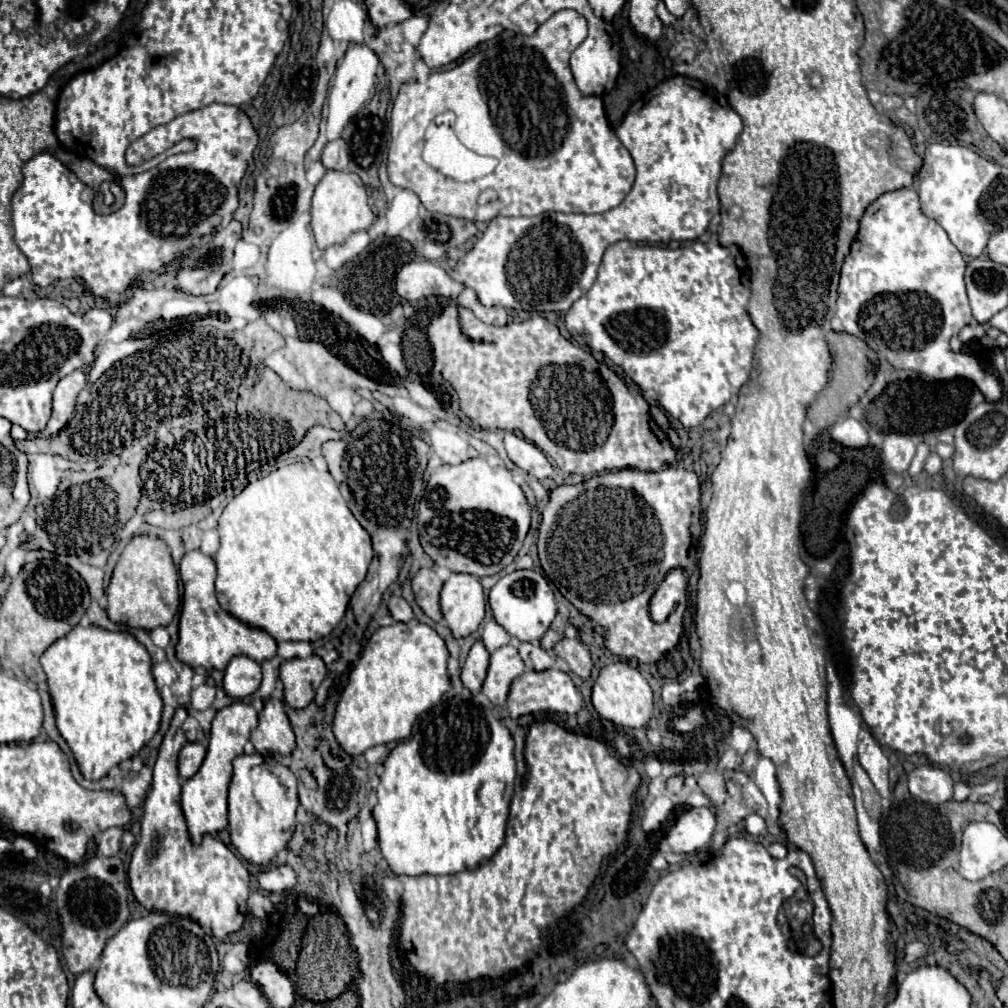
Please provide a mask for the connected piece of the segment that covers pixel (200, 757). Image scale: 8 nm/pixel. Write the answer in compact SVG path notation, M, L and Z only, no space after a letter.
M187 742L179 752L179 776L181 780L189 780L199 766L203 764L207 748L199 742Z

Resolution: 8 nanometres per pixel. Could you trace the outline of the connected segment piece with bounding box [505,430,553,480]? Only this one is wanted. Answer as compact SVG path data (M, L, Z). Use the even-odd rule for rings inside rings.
M511 430L505 432L505 450L509 458L529 476L535 476L539 480L553 476L553 466L549 464L545 454L535 444L515 436Z

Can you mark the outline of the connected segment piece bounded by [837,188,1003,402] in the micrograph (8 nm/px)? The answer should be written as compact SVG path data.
M901 188L879 196L863 214L857 238L851 244L851 254L841 268L837 316L843 322L843 330L867 342L877 354L887 358L899 370L915 370L924 381L971 380L989 402L997 402L1003 396L1003 388L997 378L981 370L975 356L965 352L953 352L949 340L959 328L973 320L965 282L965 260L961 252L951 244L947 232L929 216L923 214L919 194L911 188Z

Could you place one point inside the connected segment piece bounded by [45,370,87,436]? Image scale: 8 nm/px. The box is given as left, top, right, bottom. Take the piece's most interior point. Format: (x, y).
(65, 394)

